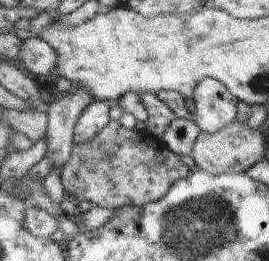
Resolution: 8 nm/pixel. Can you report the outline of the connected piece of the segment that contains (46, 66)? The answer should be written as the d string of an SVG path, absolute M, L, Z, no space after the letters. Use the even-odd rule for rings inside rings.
M34 36L23 42L16 62L34 78L43 80L53 71L57 58L58 54L47 41Z

